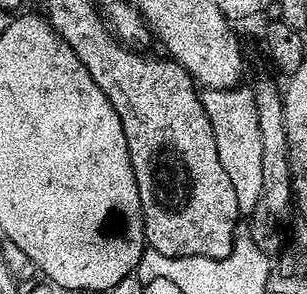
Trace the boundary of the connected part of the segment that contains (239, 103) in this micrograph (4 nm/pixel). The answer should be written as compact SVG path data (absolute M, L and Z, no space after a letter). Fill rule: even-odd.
M251 87L209 88L200 92L200 101L214 130L214 146L218 146L218 162L234 186L241 214L251 214L262 194L262 134L258 130L256 93Z

